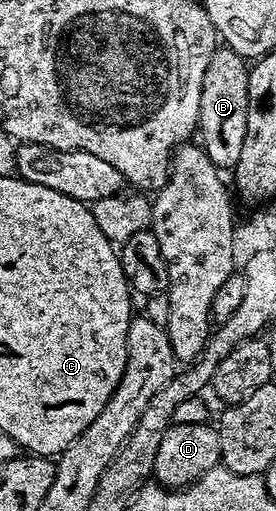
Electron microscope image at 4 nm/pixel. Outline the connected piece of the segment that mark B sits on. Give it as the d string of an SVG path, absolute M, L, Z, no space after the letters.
M229 48L214 51L212 60L204 72L204 88L200 92L200 116L198 130L200 145L212 164L219 168L232 168L240 160L244 148L244 136L248 128L248 76L247 59Z

